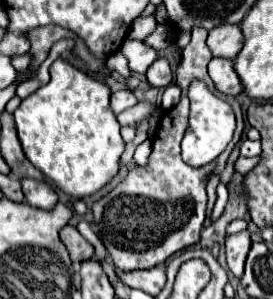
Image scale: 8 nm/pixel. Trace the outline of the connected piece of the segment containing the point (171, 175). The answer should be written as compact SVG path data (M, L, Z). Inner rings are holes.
M204 28L192 30L190 44L182 50L182 62L176 70L176 84L182 90L180 102L172 108L162 112L158 130L152 138L152 154L146 166L134 166L130 168L128 176L106 196L102 196L92 206L94 214L94 226L100 228L100 238L106 246L106 252L110 254L114 266L118 270L144 270L162 264L166 258L170 258L174 252L184 250L200 240L200 230L206 218L206 182L210 174L220 174L224 170L224 164L236 146L236 142L242 136L244 124L242 124L242 112L240 104L232 96L222 96L228 100L236 112L236 134L234 140L228 144L228 148L210 164L194 168L188 166L180 156L180 142L188 126L188 84L196 80L204 80L208 88L214 92L216 86L212 84L206 66L212 60L212 52L206 46L208 32Z

